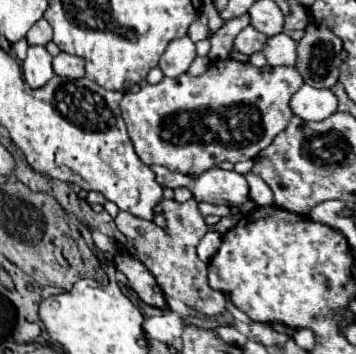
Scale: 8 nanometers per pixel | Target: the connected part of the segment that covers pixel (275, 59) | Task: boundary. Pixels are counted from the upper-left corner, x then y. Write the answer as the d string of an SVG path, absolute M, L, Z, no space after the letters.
M278 33L270 37L262 49L268 65L286 65L296 67L296 41L290 39L286 33Z

